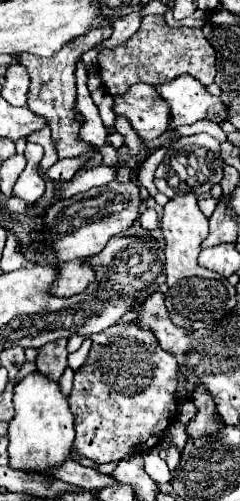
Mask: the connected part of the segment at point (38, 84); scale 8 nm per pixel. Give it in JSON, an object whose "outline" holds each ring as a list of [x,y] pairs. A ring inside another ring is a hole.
{"outline":[[[103,25],[99,29],[89,29],[87,33],[75,37],[75,41],[65,43],[63,49],[49,59],[35,57],[35,55],[29,55],[29,53],[21,55],[21,65],[25,65],[27,71],[31,73],[31,91],[29,91],[27,107],[35,115],[43,117],[47,121],[47,125],[51,127],[51,137],[53,137],[53,143],[59,151],[59,159],[77,157],[85,151],[91,151],[91,145],[79,139],[79,127],[81,125],[75,125],[75,113],[77,113],[75,111],[75,97],[77,97],[77,93],[75,93],[75,63],[85,51],[89,51],[95,45],[109,39],[111,33],[113,33],[111,25]]]}

